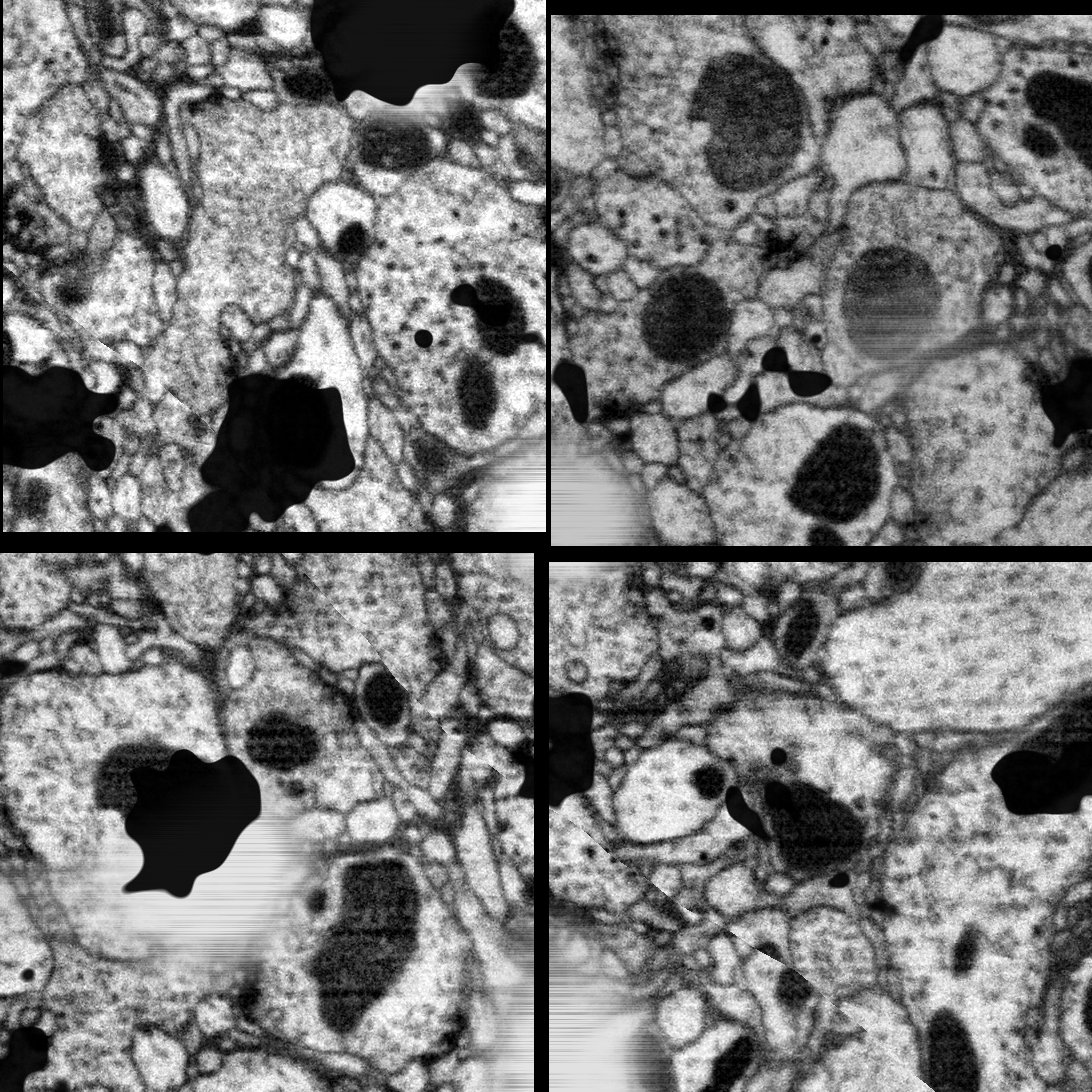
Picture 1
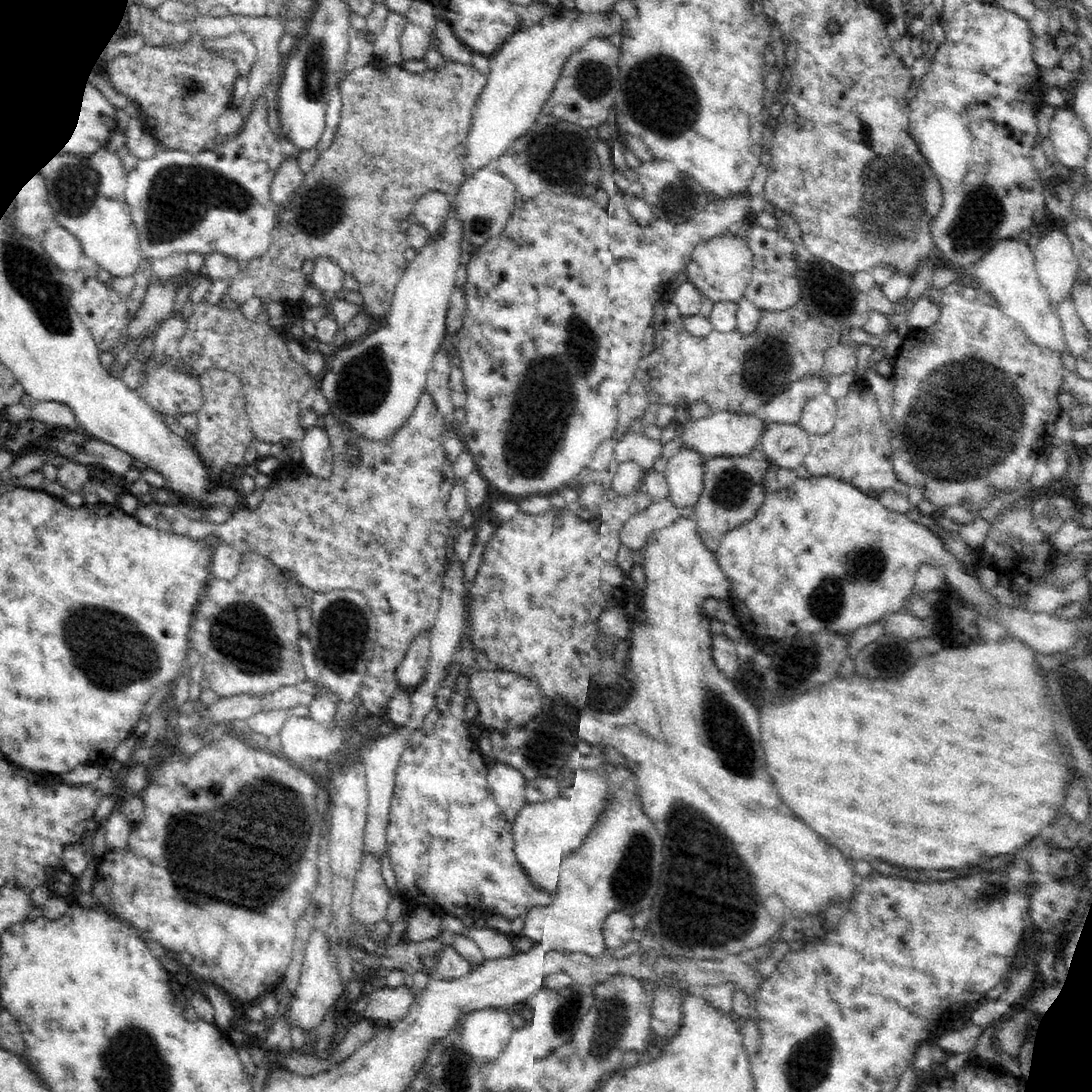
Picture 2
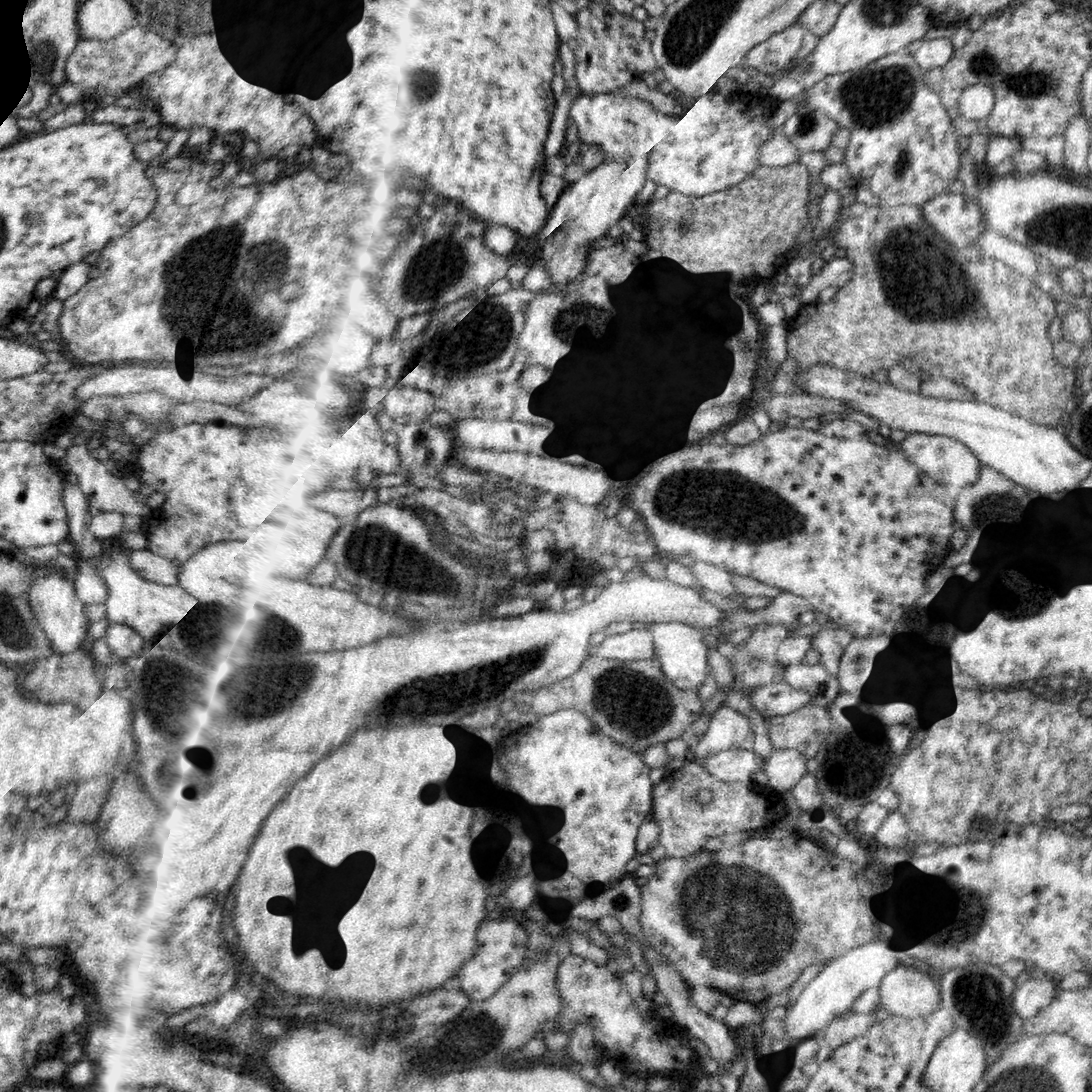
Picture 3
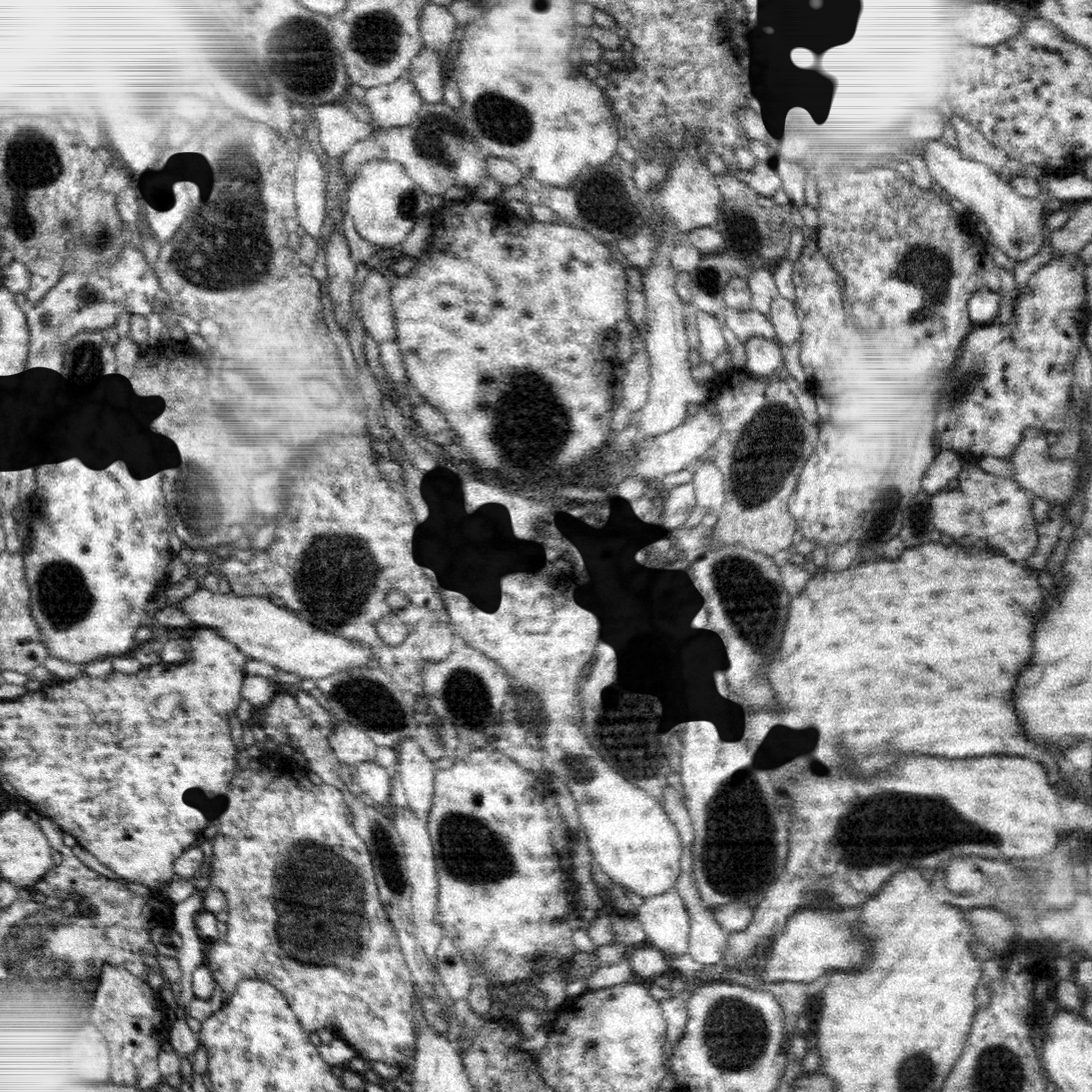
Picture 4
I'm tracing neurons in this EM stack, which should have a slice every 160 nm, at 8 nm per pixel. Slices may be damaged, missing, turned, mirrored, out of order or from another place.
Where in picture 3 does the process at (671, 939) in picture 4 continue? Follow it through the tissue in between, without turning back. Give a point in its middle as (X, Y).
(152, 566)

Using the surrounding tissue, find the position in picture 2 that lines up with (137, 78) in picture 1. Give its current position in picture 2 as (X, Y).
(323, 11)

